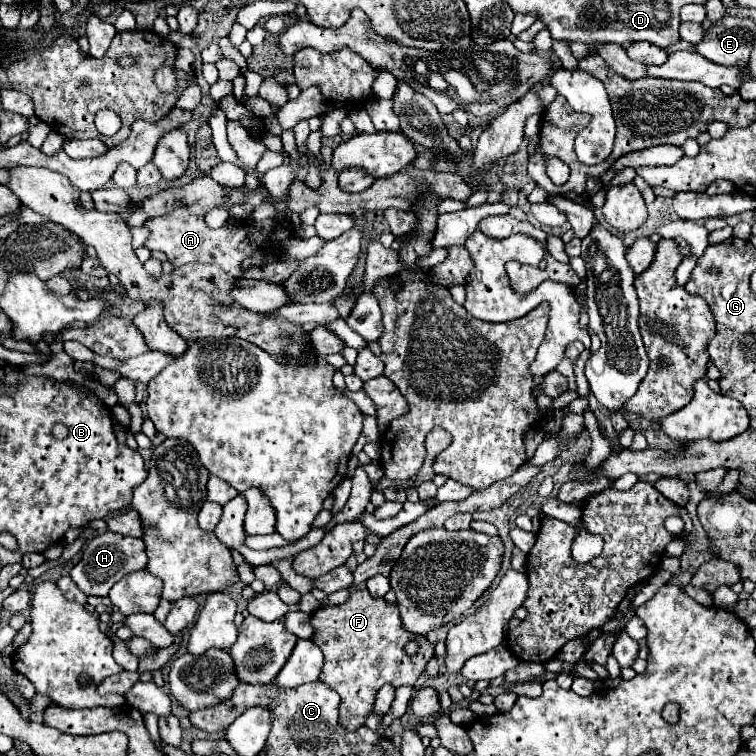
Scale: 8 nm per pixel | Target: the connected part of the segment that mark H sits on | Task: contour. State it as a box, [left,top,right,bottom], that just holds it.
[70,531,148,597]

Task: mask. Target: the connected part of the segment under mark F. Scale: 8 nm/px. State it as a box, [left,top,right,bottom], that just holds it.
[312,589,434,731]

